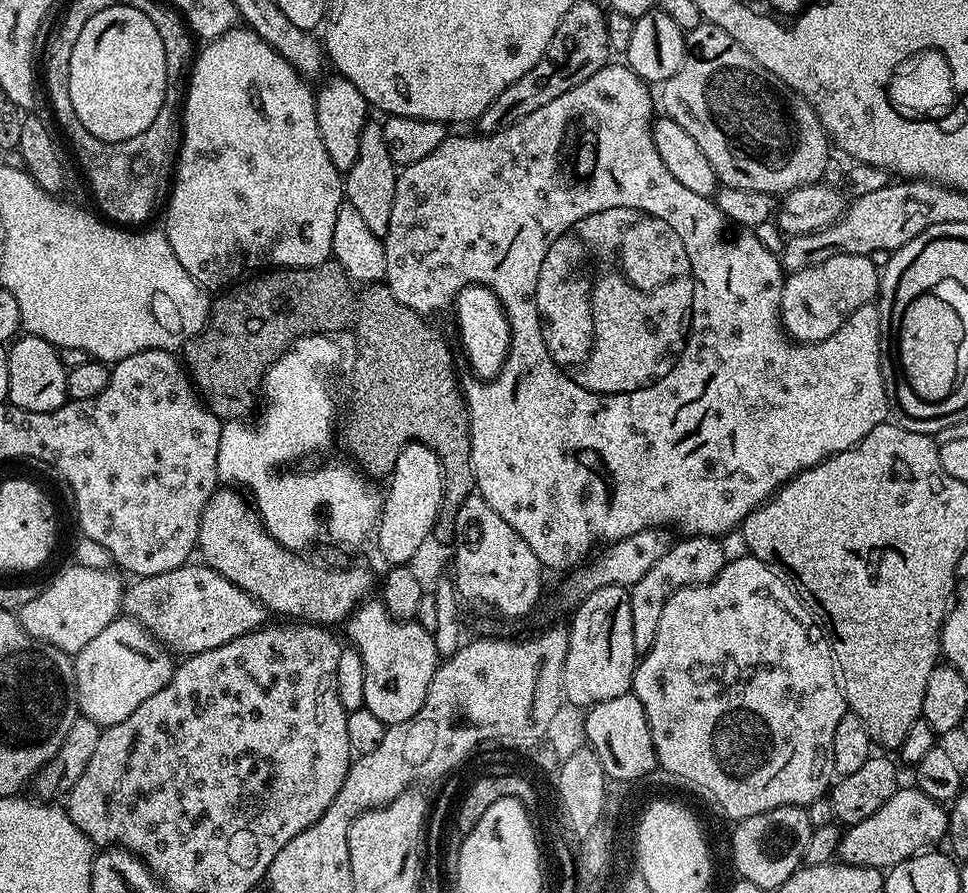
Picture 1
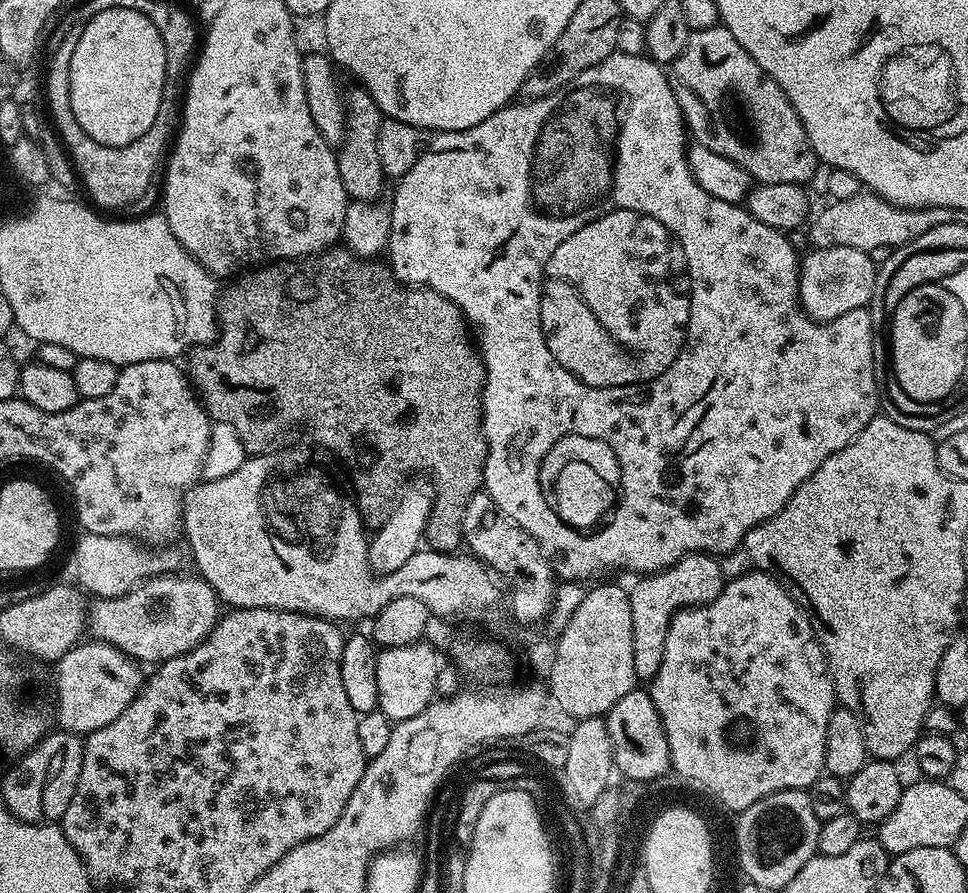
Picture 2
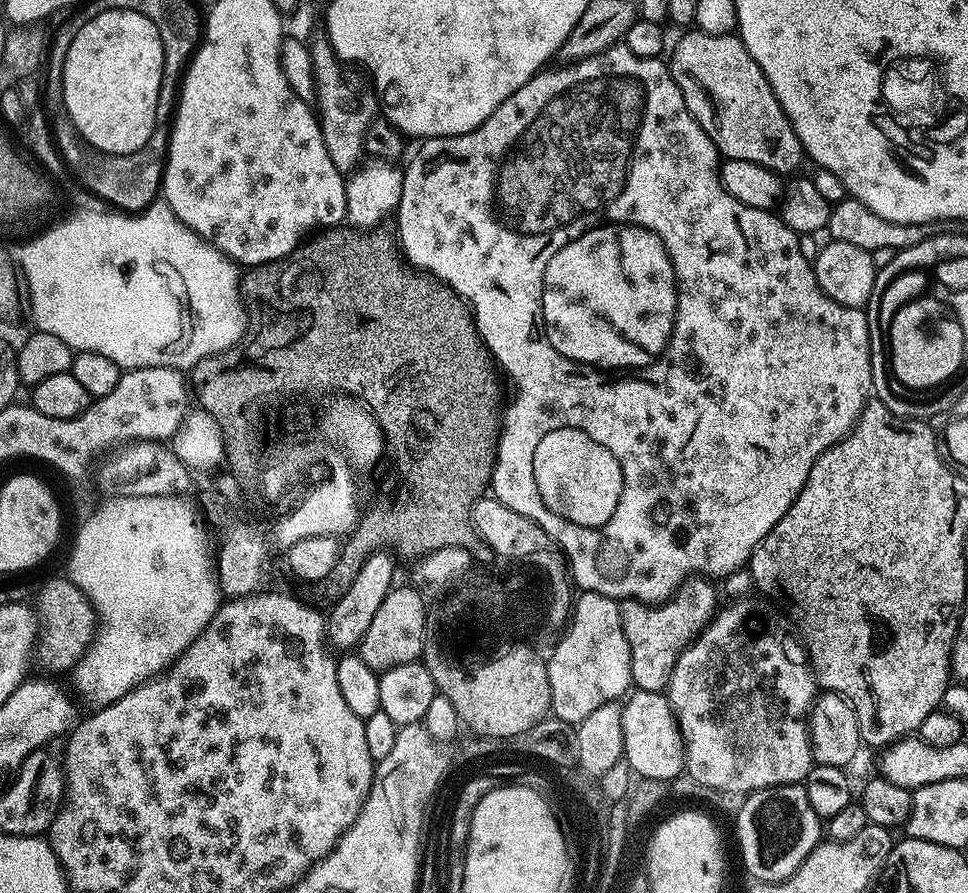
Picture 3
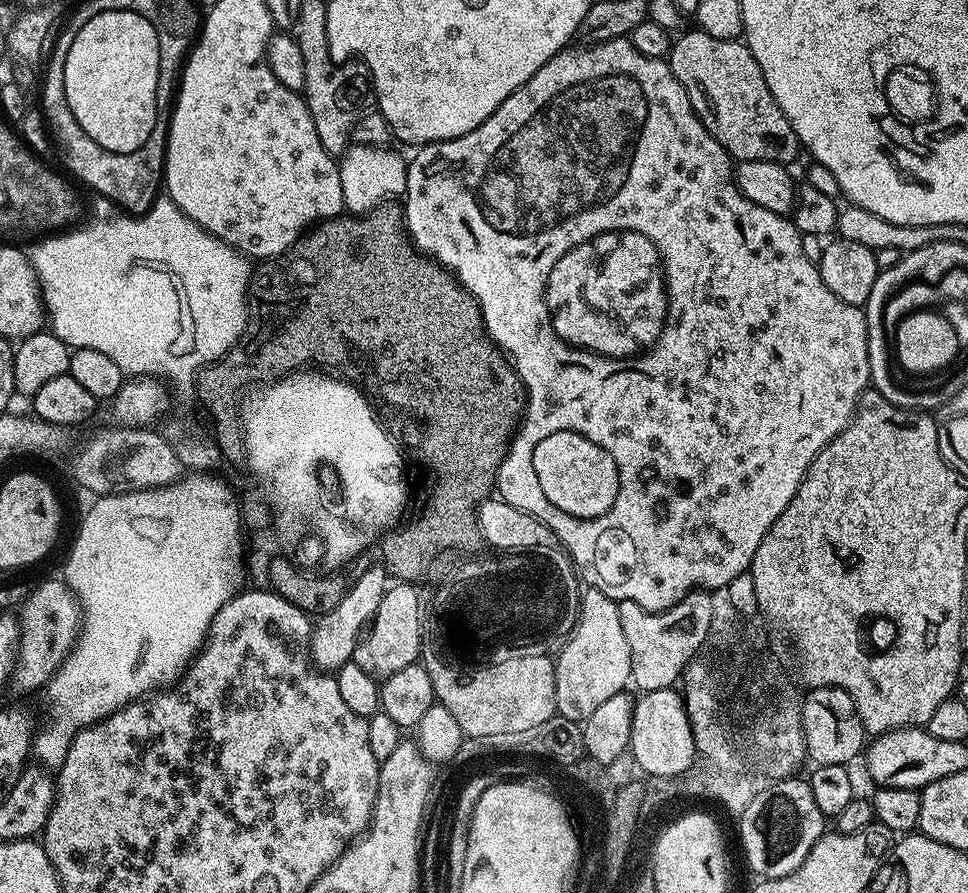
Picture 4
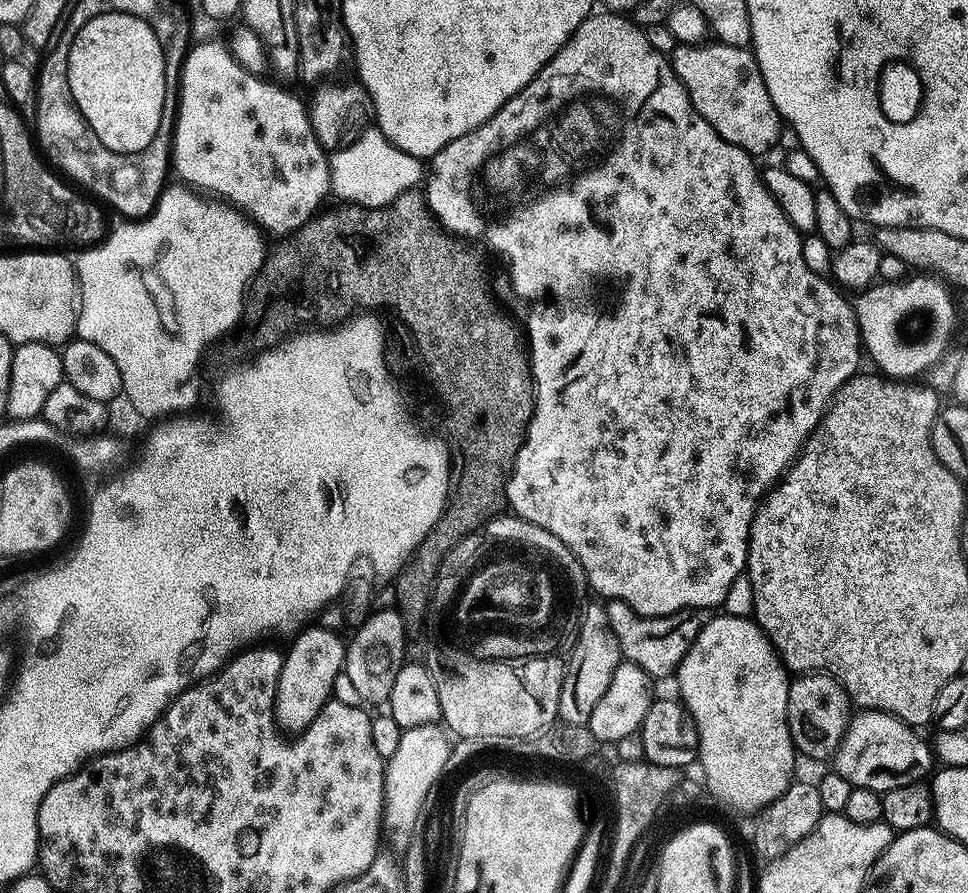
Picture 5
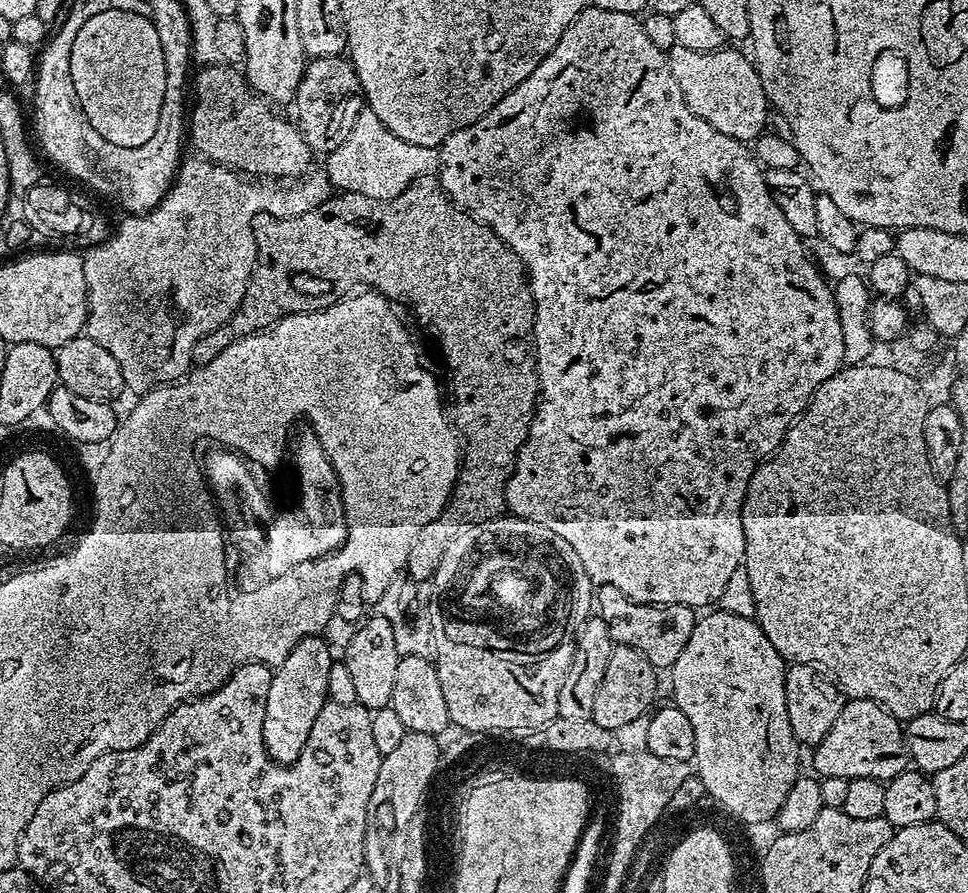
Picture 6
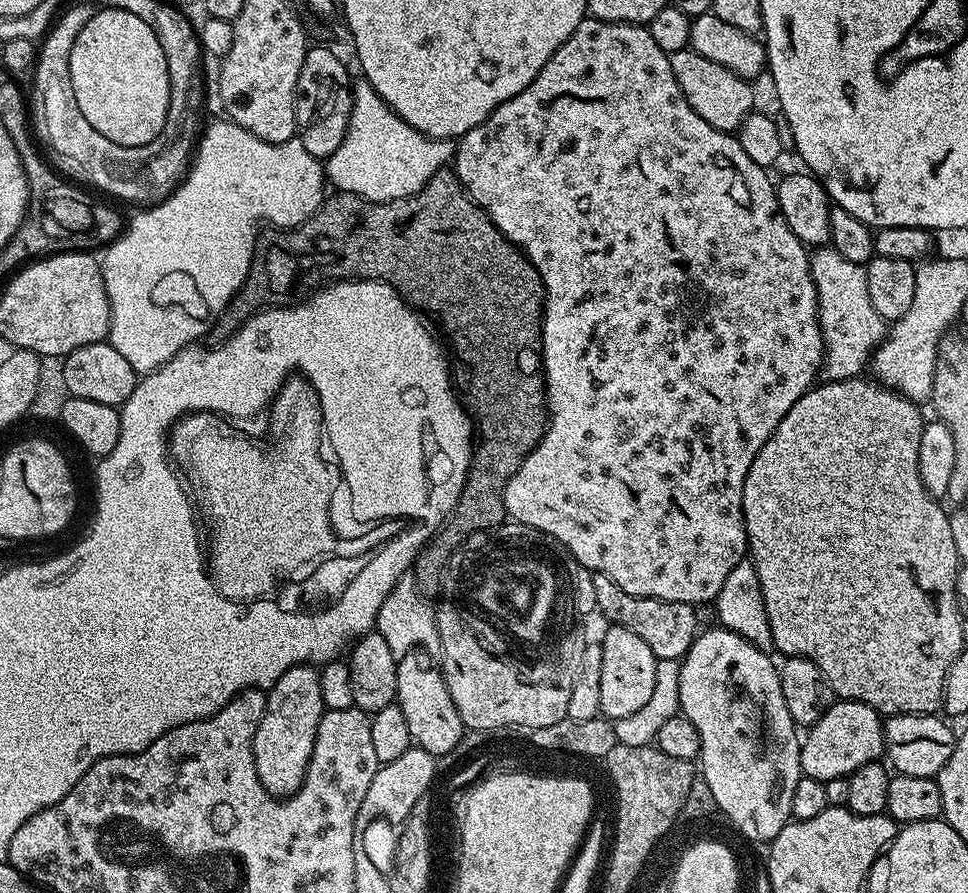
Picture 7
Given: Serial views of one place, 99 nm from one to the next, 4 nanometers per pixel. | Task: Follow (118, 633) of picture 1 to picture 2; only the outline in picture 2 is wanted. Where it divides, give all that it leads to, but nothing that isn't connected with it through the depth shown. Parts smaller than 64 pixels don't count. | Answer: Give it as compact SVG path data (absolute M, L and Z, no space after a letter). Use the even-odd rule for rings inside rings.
M85 641L55 661L54 676L60 679L55 723L65 732L87 736L118 718L144 685L141 667L119 649L100 641Z

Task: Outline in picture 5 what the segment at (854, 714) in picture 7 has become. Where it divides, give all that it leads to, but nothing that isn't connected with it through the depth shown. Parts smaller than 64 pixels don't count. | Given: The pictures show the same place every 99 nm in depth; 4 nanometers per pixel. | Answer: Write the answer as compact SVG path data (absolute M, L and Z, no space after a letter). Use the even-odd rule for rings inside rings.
M857 711L851 717L848 732L844 735L844 740L834 757L834 770L838 774L842 774L842 778L849 780L852 787L874 790L881 794L894 790L898 786L923 781L933 771L934 751L933 745L928 740L927 742L924 741L916 732L919 731L913 725L907 724L905 720L898 719L897 716L891 716L888 712Z

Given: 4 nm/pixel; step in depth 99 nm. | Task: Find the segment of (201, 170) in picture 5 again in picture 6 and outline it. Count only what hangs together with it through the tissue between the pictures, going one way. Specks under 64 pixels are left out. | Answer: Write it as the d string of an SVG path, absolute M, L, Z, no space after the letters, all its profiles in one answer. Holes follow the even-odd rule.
M232 66L204 68L200 77L194 80L194 103L190 108L190 144L197 148L199 155L213 164L223 164L249 177L292 176L300 178L313 167L314 153L299 127L291 119L279 116L273 105L248 85L243 71Z

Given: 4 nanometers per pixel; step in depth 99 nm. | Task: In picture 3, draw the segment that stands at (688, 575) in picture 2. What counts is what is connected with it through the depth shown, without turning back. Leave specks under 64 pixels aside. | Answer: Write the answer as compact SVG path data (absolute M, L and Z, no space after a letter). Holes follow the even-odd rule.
M693 574L688 577L688 579L683 580L680 583L680 587L676 589L675 592L672 593L671 596L668 597L667 600L663 602L645 602L642 600L621 600L620 601L620 613L622 614L622 630L626 634L626 642L630 646L630 670L632 671L632 683L635 685L639 691L642 692L664 692L665 689L668 687L668 679L670 678L670 674L674 670L674 666L682 650L684 649L685 645L692 642L693 638L696 635L699 635L701 629L704 628L705 624L708 623L709 620L712 619L714 613L717 611L718 603L716 604L716 592L718 596L718 588L716 588L711 579L705 578L700 574Z

